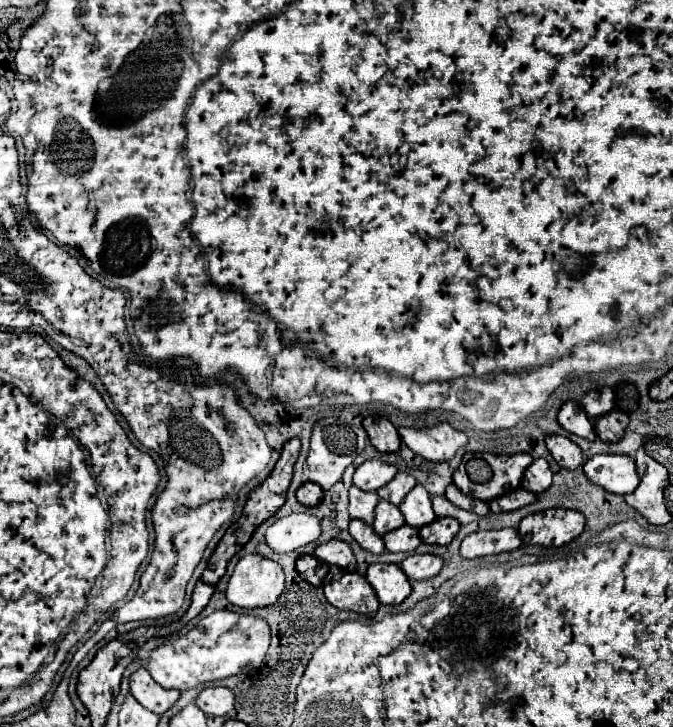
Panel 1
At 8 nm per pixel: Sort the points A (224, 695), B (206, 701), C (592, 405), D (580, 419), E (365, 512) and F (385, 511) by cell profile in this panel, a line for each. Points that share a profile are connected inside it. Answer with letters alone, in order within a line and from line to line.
A B
C
D
E
F

